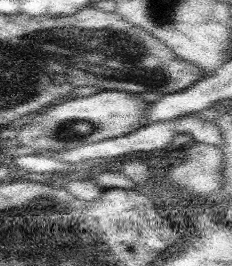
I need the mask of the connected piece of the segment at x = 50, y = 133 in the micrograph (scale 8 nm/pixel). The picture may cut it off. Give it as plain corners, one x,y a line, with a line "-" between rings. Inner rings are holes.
101,90
92,96
66,100
57,106
50,106
38,112
32,116
28,124
17,129
18,146
30,148
35,155
49,155
52,152
64,152
70,148
78,148
82,144
96,144
96,142
124,136
143,126
144,119
146,119
144,116
146,107
148,103
144,102
139,95
118,90
-
76,120
84,120
94,126
77,125

